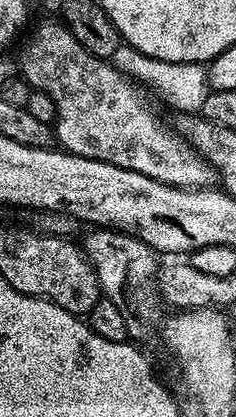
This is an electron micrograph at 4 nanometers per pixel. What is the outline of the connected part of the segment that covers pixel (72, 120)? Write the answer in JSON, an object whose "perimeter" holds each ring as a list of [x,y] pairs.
{"perimeter":[[[42,23],[31,33],[30,40],[22,47],[20,75],[33,90],[43,91],[48,93],[48,97],[52,97],[52,126],[57,146],[61,150],[69,151],[71,155],[99,159],[120,169],[132,169],[136,173],[144,173],[144,177],[152,177],[173,187],[206,189],[213,184],[210,182],[215,182],[216,172],[210,162],[175,128],[174,132],[172,128],[165,127],[161,117],[154,115],[146,100],[147,92],[134,80],[117,71],[113,62],[97,59],[92,53],[88,53],[88,49],[84,49],[84,45],[80,45],[76,37],[72,37],[65,23]]]}

